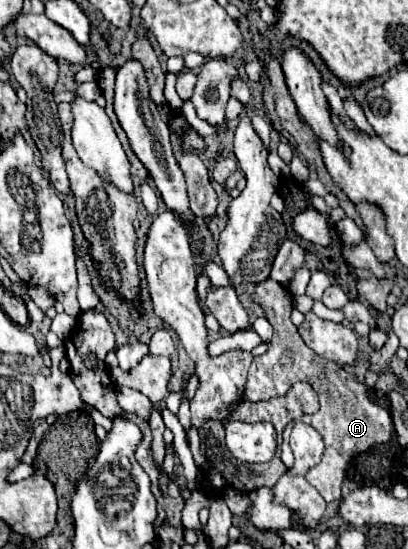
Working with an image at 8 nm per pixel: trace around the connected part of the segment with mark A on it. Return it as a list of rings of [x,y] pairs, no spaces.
[[[267,279],[257,285],[253,299],[265,309],[267,319],[271,321],[275,333],[269,341],[269,349],[265,355],[255,357],[253,365],[247,375],[243,401],[265,401],[271,397],[281,397],[287,393],[287,389],[297,381],[307,381],[315,393],[319,395],[321,409],[315,415],[309,415],[309,425],[313,425],[325,439],[325,455],[323,461],[307,471],[307,481],[321,493],[321,497],[327,503],[341,501],[341,487],[345,479],[345,471],[349,467],[349,461],[361,453],[367,451],[373,443],[385,443],[391,437],[391,413],[377,403],[371,403],[373,391],[359,381],[353,379],[345,369],[339,369],[333,361],[323,361],[323,357],[315,355],[301,339],[297,327],[291,323],[289,313],[293,309],[291,293],[281,287],[277,281]]]

